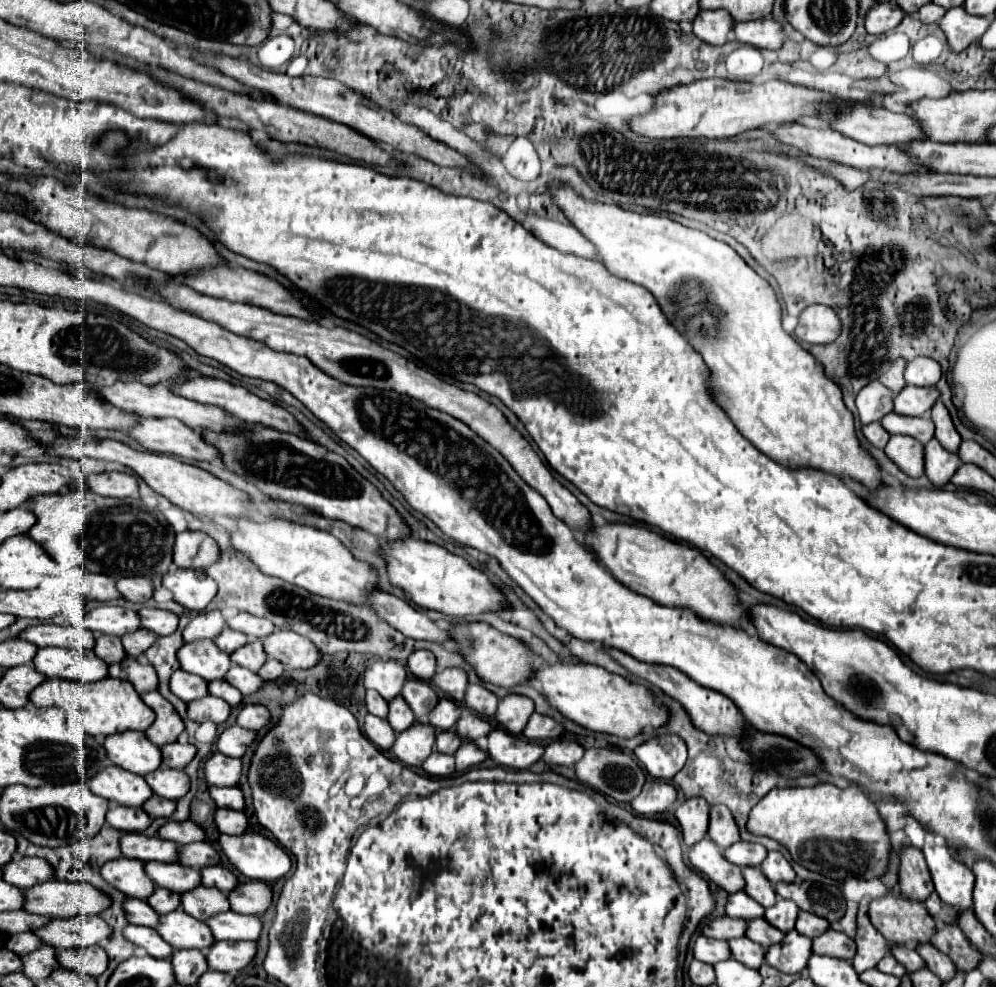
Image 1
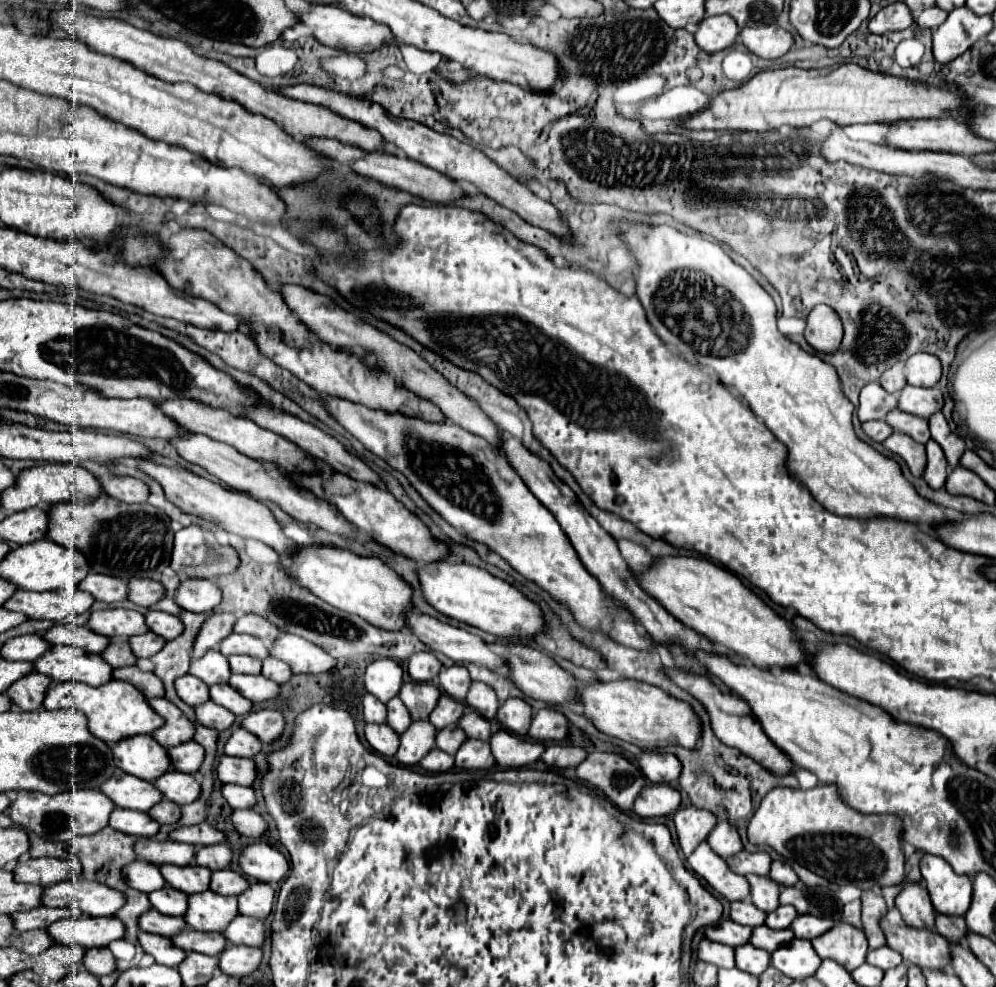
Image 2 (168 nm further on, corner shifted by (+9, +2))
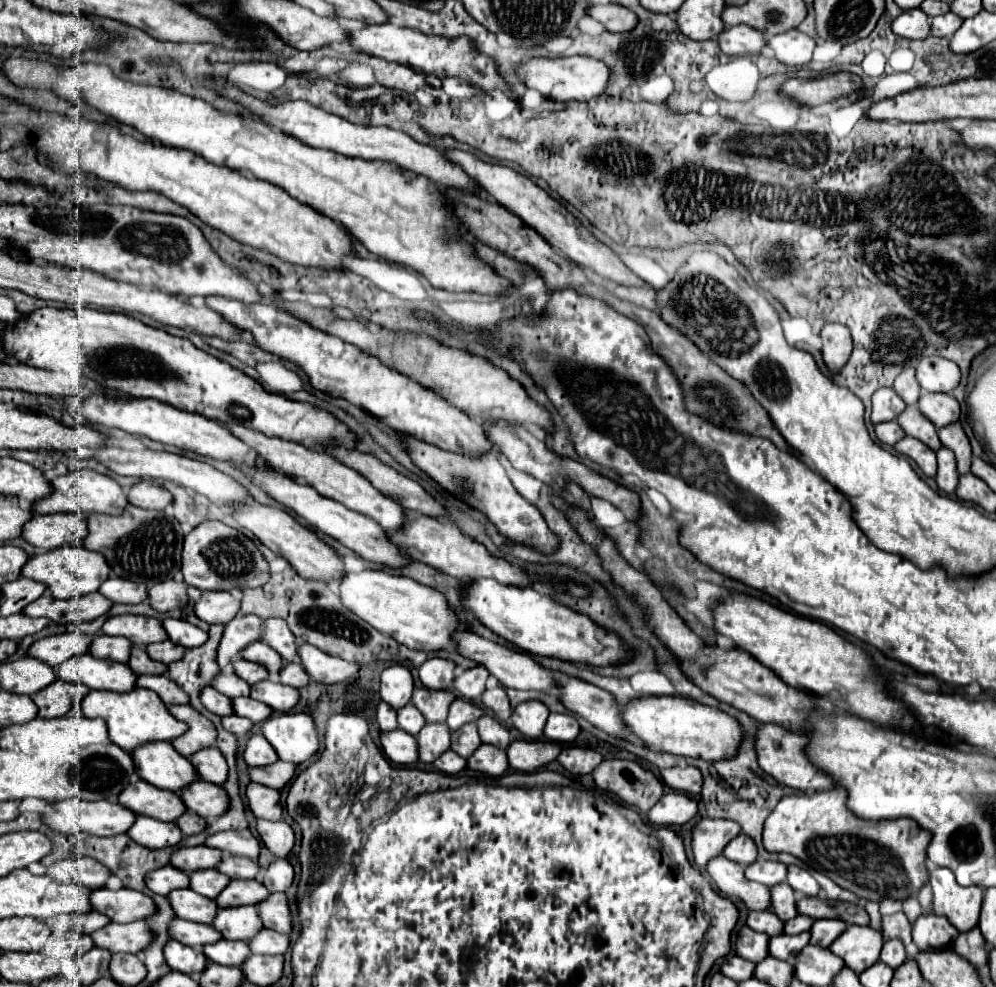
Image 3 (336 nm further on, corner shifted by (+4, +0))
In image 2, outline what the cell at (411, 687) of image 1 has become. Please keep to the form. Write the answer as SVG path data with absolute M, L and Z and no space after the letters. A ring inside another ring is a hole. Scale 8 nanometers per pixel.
M404 683L398 697L412 713L412 719L428 719L440 699L440 689L432 683Z

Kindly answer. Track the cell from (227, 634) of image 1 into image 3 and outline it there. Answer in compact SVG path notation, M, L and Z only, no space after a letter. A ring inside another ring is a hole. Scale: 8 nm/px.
M255 641L255 643L247 645L241 651L241 657L267 667L271 675L277 675L277 669L281 669L281 661L283 661L281 655L275 649L271 649L269 645L265 645L263 641Z

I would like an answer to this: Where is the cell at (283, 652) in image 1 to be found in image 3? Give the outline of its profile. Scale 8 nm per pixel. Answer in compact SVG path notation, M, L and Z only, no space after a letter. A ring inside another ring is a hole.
M309 643L301 645L297 649L297 655L299 655L299 661L305 667L307 675L313 681L327 683L327 685L345 681L359 669L357 663L349 663L349 661L343 661L339 657L327 655L321 649L317 649L317 647L309 645Z

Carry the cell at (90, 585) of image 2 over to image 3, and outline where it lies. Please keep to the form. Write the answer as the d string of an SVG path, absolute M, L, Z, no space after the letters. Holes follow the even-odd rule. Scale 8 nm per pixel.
M109 577L101 583L99 593L113 603L141 603L147 599L147 587L141 583L125 581L121 577Z

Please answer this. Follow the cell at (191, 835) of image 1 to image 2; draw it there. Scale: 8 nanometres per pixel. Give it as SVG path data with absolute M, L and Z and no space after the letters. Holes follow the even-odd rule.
M200 823L200 825L192 825L192 827L178 827L170 837L174 841L192 843L192 845L198 845L198 847L216 845L216 843L226 843L228 841L228 837L222 831L214 829L208 823Z

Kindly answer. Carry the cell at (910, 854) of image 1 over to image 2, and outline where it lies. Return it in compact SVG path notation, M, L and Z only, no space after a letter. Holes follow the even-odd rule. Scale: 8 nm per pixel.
M908 883L896 899L896 907L902 913L904 923L908 927L932 927L936 919L936 909L930 903L930 895L924 885Z

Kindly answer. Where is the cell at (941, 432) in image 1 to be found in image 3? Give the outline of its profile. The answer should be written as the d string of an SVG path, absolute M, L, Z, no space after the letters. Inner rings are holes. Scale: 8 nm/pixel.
M951 423L943 429L939 429L939 439L945 447L949 447L955 457L957 457L957 471L959 475L969 473L969 465L971 465L971 445L969 439L961 427L961 423Z

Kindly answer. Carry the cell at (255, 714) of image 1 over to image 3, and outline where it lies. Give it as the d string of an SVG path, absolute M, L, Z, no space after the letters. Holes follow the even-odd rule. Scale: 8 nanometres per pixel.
M273 713L263 723L263 737L273 745L273 749L277 751L281 761L303 763L305 759L309 759L319 749L319 739L317 739L313 719L305 713Z

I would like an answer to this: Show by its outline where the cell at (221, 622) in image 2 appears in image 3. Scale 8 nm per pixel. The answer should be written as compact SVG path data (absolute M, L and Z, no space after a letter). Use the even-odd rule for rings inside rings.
M237 615L225 625L219 649L217 649L217 665L223 669L229 665L231 657L237 655L245 645L257 641L261 637L261 619L257 615Z

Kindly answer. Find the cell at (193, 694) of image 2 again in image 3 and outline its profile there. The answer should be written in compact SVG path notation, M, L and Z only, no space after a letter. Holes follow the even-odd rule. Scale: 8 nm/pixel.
M203 687L201 689L201 703L215 715L231 715L233 709L231 709L231 701L229 697L221 695L219 691L215 691L213 687Z

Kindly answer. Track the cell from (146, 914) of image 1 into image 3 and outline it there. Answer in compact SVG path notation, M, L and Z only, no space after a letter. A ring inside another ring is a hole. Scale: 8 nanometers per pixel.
M179 917L169 921L167 933L171 939L175 939L183 945L189 945L189 947L201 947L205 943L213 943L213 941L221 939L221 935L211 925L193 923L193 921L185 921Z

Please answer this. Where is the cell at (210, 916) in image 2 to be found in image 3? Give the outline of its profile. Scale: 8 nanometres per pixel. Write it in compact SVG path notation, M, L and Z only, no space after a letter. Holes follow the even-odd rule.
M253 905L217 909L217 915L211 925L225 939L241 939L241 941L247 941L249 937L253 937L253 933L257 933L257 929L263 929L261 919L257 917L257 909Z

